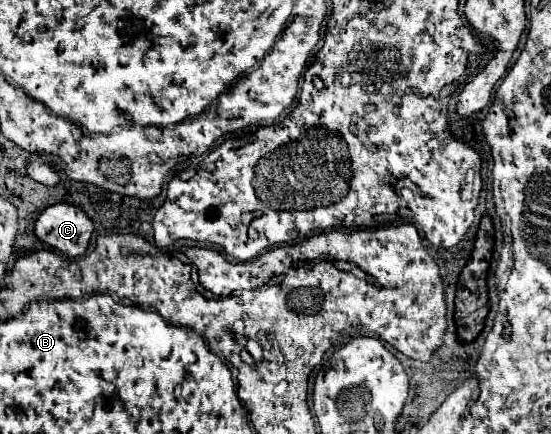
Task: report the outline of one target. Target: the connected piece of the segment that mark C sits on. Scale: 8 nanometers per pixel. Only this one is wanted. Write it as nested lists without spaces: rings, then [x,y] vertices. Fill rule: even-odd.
[[[53,204],[37,218],[35,234],[53,250],[73,258],[87,250],[93,234],[93,222],[79,206]]]

